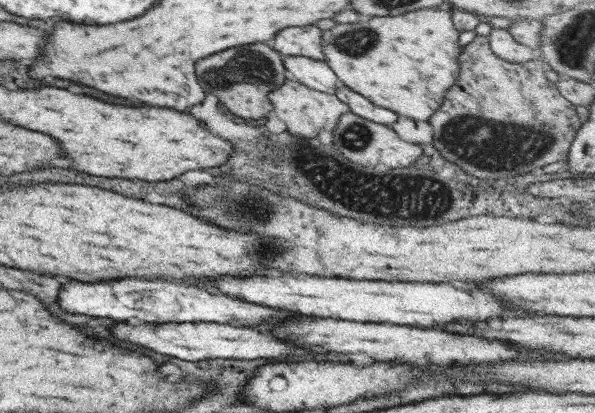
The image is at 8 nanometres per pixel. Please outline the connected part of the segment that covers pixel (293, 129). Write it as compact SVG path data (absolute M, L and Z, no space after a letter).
M286 79L275 90L268 93L273 103L270 115L274 115L286 124L287 130L299 138L316 138L322 130L332 130L349 107L337 98L337 95L316 91L294 79Z

